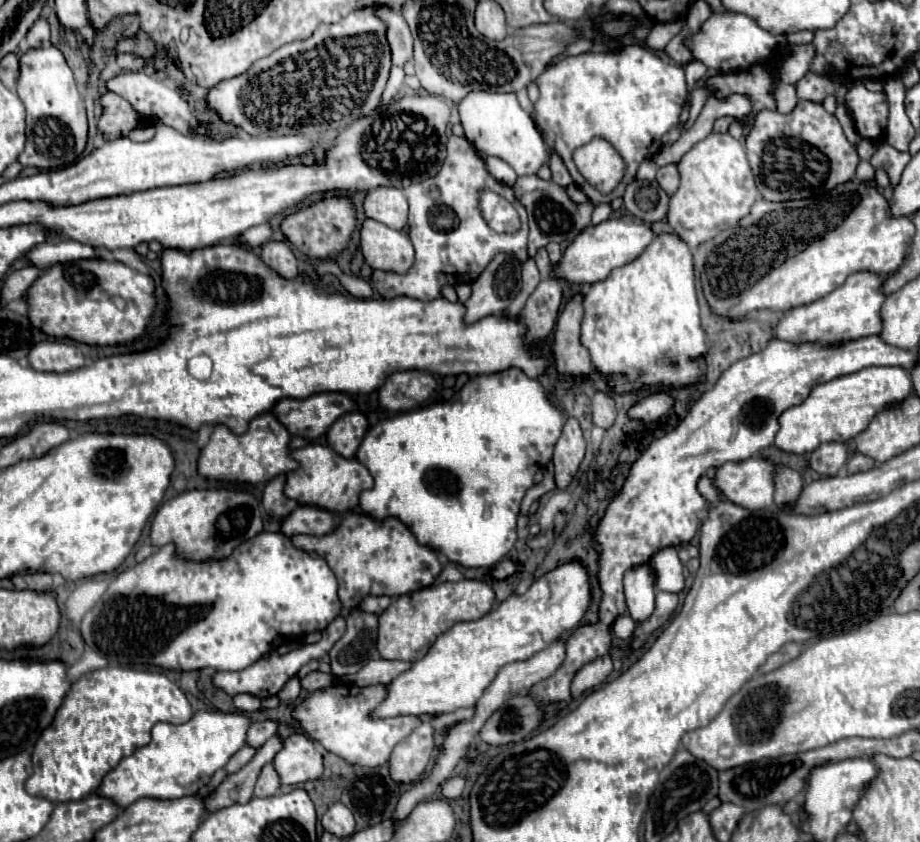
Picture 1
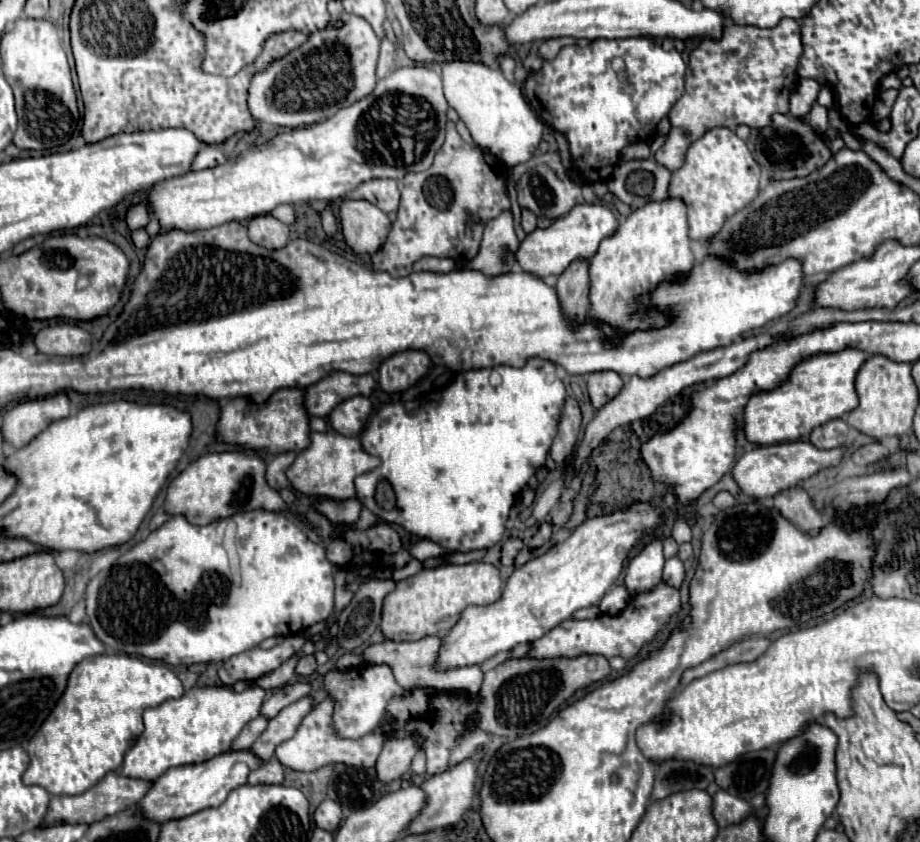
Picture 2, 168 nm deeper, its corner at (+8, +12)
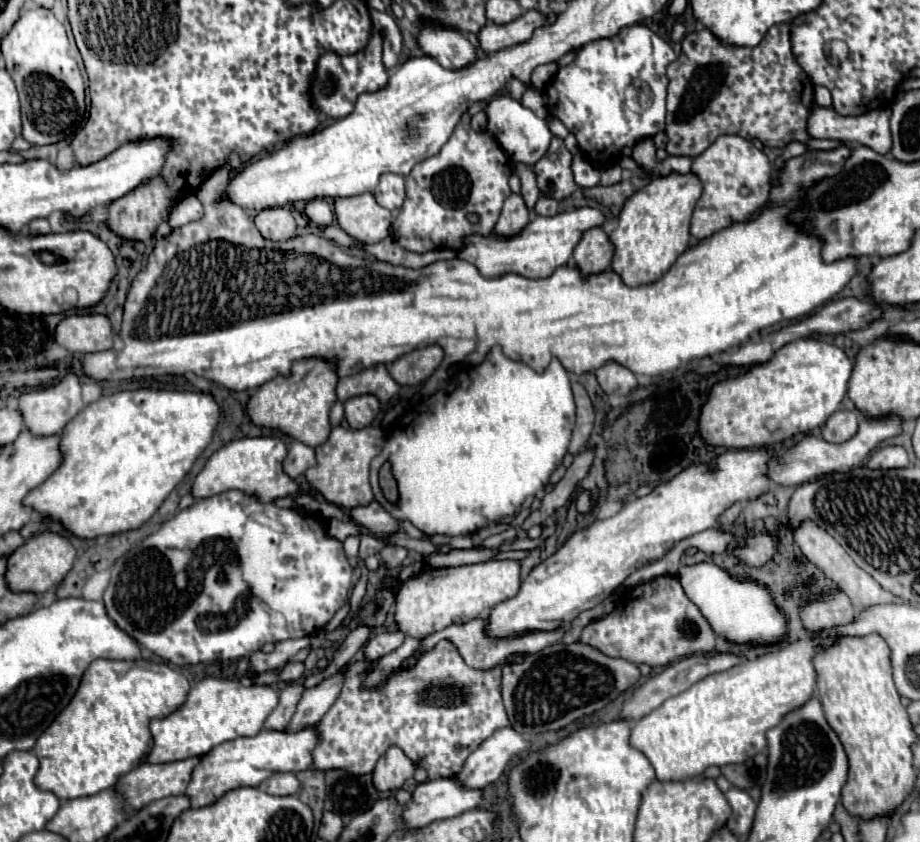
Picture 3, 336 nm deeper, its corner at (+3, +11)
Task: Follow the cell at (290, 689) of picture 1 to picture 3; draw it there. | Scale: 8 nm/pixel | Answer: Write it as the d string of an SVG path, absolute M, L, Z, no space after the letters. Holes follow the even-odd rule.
M288 662L284 670L280 672L280 680L286 682L298 682L304 676L304 664L302 662Z

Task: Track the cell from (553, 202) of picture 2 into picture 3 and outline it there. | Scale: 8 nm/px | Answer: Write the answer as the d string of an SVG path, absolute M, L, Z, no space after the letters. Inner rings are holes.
M554 136L548 148L548 154L538 164L534 164L540 192L556 200L568 198L576 190L570 164L572 164L572 154L564 146L564 140Z

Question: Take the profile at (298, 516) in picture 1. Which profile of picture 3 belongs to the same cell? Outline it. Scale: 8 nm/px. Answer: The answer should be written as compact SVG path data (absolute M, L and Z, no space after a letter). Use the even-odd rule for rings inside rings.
M376 500L368 506L358 506L350 512L350 516L364 528L368 528L376 538L386 538L402 530L400 522L388 514Z

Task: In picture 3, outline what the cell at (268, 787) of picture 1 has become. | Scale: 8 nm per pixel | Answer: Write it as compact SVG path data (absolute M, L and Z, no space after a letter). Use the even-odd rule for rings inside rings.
M274 774L260 788L272 796L292 796L300 790L300 782L294 774Z

